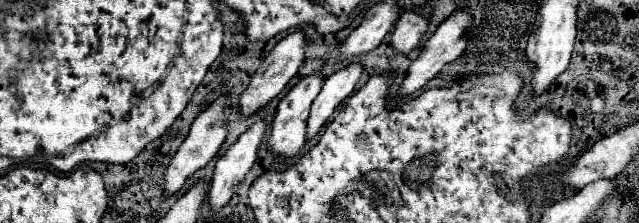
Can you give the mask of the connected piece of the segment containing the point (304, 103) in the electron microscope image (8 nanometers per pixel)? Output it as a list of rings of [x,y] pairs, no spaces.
[[[316,75],[302,79],[278,103],[270,129],[270,139],[266,143],[268,151],[274,157],[292,159],[306,143],[306,115],[310,113],[310,103],[322,89],[322,81],[324,79]]]

